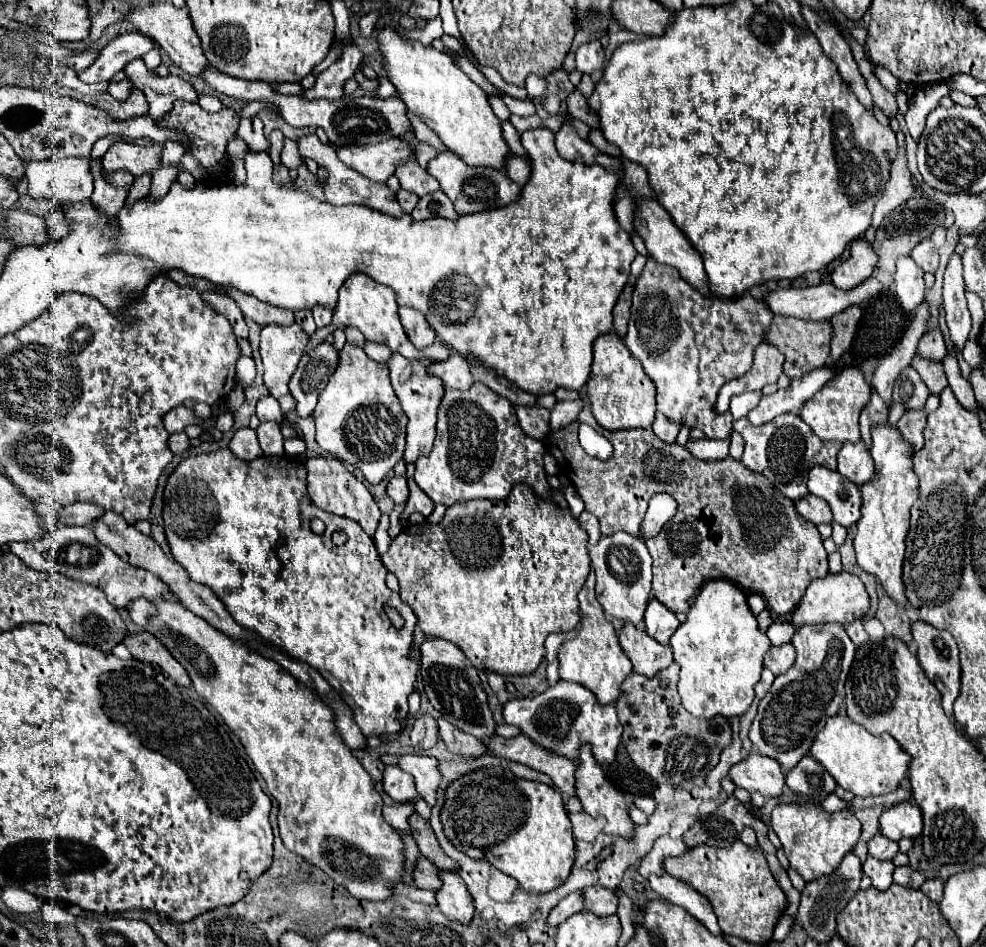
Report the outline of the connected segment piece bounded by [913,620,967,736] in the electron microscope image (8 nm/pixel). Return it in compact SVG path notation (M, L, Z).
M913 622L913 638L915 638L915 642L917 642L917 660L919 660L919 664L921 664L921 668L925 670L925 676L935 684L935 688L939 690L939 694L941 694L941 706L943 706L943 710L945 710L945 714L949 716L949 720L953 720L953 724L957 726L957 730L963 734L963 736L967 736L965 732L963 732L963 728L955 722L955 718L953 718L953 702L955 702L955 698L959 696L959 686L961 686L961 682L959 682L959 676L961 676L961 668L959 668L959 650L957 650L957 642L955 642L955 638L947 632L947 630L937 630L937 628L933 628L931 624L927 624L927 622Z

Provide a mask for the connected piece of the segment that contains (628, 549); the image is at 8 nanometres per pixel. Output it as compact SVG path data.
M615 532L601 536L601 540L589 548L591 566L597 576L595 592L607 616L621 618L623 622L641 624L643 612L649 602L651 592L651 554L647 552L643 538L633 538L627 532Z

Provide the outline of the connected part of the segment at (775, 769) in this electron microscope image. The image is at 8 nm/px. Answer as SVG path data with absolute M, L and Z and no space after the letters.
M751 752L745 760L733 764L729 778L735 782L735 786L745 788L747 792L761 792L763 796L773 798L779 798L781 788L785 786L785 776L779 762L757 752Z

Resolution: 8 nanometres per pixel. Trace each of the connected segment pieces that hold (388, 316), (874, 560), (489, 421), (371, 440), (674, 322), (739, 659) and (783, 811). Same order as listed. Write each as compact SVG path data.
M357 272L357 274L351 274L343 286L339 288L339 302L337 302L337 308L335 308L335 314L331 318L331 324L325 326L325 328L317 328L313 334L311 334L311 340L307 342L305 346L305 354L311 352L315 346L321 344L321 340L327 340L339 326L355 326L363 332L363 336L371 342L379 342L379 344L387 344L393 352L399 352L403 354L405 358L433 358L438 361L443 361L448 359L448 357L453 353L446 345L440 341L436 341L433 345L424 348L422 350L417 350L405 330L401 322L399 322L399 314L397 314L397 302L395 302L395 294L391 288L387 286L381 286L377 284L375 280L371 280L369 276Z
M889 422L875 424L871 428L871 456L875 460L875 474L869 482L861 486L861 520L857 522L857 534L855 534L855 552L857 552L857 564L873 574L887 594L899 604L907 606L907 598L903 594L903 580L901 580L901 568L905 558L905 536L909 530L909 510L915 502L915 490L917 490L917 474L913 472L913 446L901 436L901 432L891 426Z
M475 382L467 392L447 388L439 408L435 446L429 456L421 456L415 462L415 482L435 504L443 506L473 498L503 500L513 484L519 482L547 498L549 484L543 470L543 454L545 446L521 430L515 408L507 398L487 390L481 382Z
M345 344L339 366L321 390L313 410L317 444L331 456L359 468L369 484L379 484L403 458L407 416L391 390L387 366L371 360L363 348Z
M647 258L641 276L635 282L631 320L625 344L631 354L641 360L643 370L657 386L657 410L663 410L667 418L673 418L673 422L703 430L707 438L727 440L733 432L733 418L731 414L717 416L713 412L717 392L725 382L739 378L747 370L751 370L753 350L757 344L763 342L763 332L771 324L771 318L771 310L761 300L755 300L751 294L743 294L739 298L729 300L705 298L691 284L687 284L673 266L659 264L655 262L655 258Z
M715 580L703 586L687 614L687 622L677 628L669 646L673 660L681 666L677 690L683 708L699 718L713 718L715 714L731 718L741 716L751 706L753 686L761 678L763 654L771 642L759 630L743 590L727 580Z
M815 802L777 804L771 812L769 824L781 840L791 868L797 870L805 882L811 882L823 874L831 874L843 860L843 854L853 850L861 836L861 822L851 814L851 810L825 812L823 806Z

